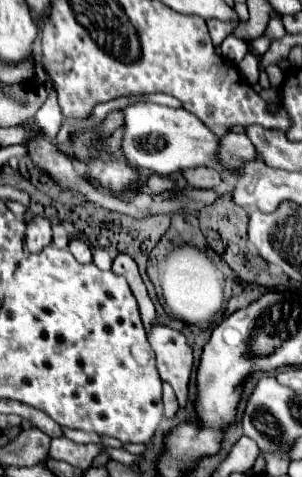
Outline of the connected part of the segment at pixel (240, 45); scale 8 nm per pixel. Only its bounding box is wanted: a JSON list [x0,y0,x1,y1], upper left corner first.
[220,35,248,65]

